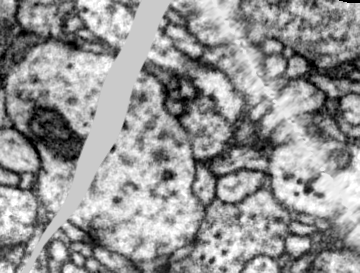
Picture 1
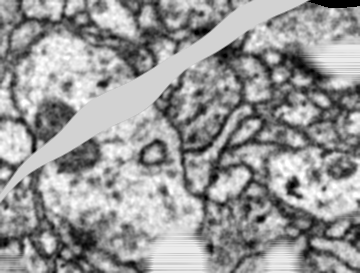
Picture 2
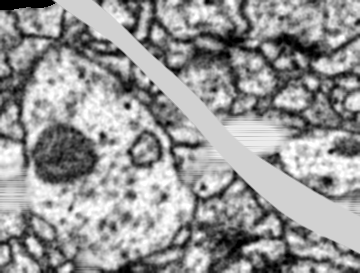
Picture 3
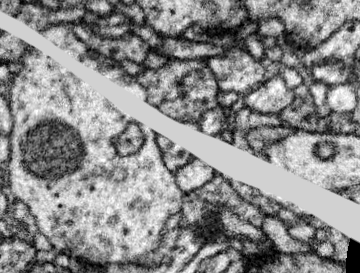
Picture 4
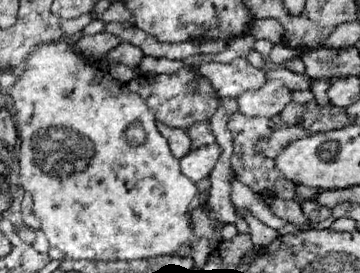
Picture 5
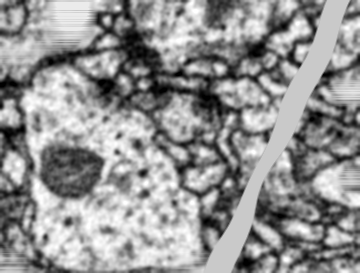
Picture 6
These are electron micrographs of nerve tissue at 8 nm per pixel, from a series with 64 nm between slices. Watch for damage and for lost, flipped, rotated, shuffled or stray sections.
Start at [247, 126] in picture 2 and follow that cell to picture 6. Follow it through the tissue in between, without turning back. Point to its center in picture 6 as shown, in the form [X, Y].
[203, 154]

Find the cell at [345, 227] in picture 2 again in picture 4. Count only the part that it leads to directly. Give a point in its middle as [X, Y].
[302, 232]

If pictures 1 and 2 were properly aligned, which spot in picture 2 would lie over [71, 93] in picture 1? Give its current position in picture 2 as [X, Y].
[75, 82]

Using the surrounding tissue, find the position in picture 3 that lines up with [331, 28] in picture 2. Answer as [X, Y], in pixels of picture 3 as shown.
[331, 14]

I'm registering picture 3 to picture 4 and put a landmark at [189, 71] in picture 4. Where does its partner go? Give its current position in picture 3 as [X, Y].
[205, 79]

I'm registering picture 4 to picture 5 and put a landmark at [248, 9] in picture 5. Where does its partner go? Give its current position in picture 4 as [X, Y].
[255, 5]

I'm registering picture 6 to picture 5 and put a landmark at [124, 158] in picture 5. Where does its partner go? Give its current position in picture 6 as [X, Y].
[126, 171]

